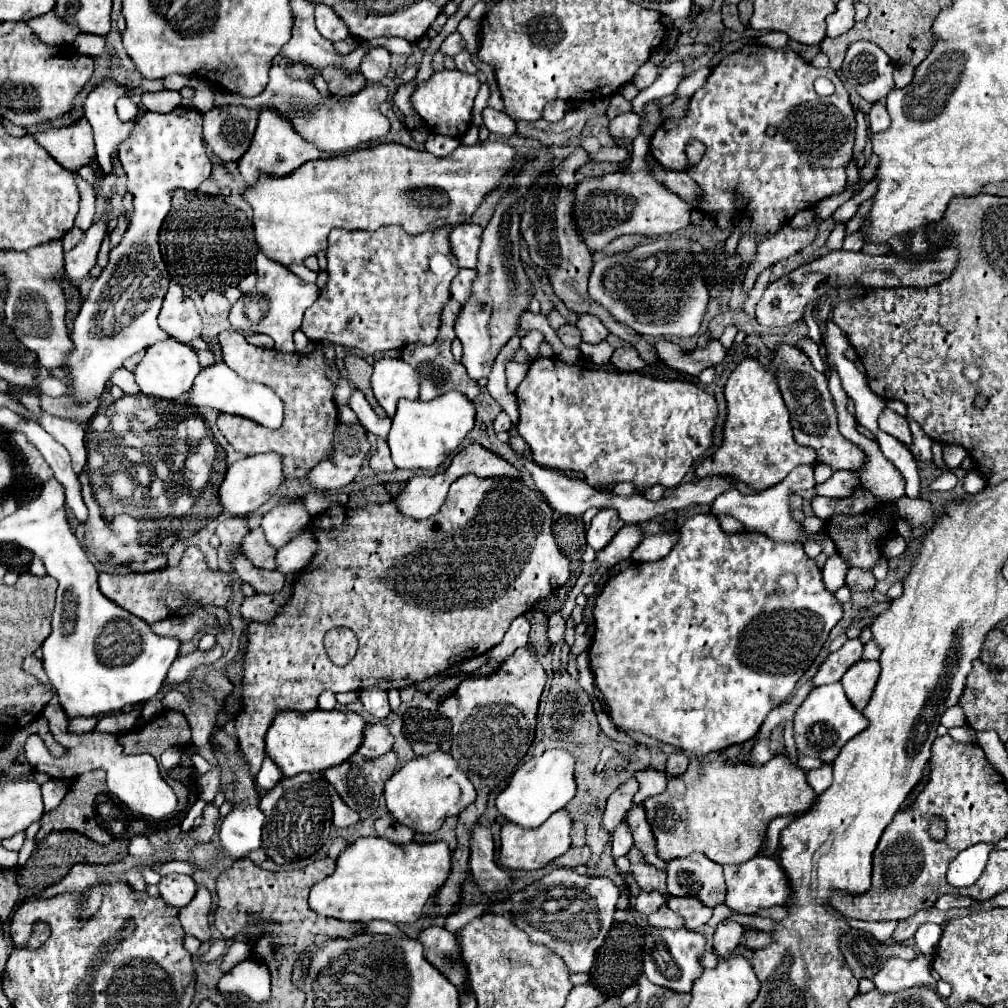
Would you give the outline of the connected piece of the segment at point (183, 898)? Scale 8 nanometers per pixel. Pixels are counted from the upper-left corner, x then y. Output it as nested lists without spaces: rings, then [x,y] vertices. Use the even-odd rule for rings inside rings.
[[[169,874],[169,876],[165,876],[161,880],[159,892],[161,892],[161,898],[169,906],[181,910],[181,908],[185,908],[193,900],[193,896],[197,892],[197,884],[187,874]]]

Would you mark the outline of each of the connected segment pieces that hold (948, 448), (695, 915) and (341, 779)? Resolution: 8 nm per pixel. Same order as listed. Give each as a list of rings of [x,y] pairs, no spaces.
[[[945,444],[943,446],[943,458],[949,468],[959,468],[965,456],[967,456],[967,452],[959,444]]]
[[[671,896],[667,900],[667,906],[673,912],[677,912],[677,914],[681,914],[685,918],[685,926],[687,928],[691,928],[691,926],[695,928],[695,926],[707,924],[707,920],[713,914],[711,908],[705,908],[697,898],[691,898],[691,896],[689,898],[675,898],[675,896]]]
[[[393,750],[377,760],[365,760],[363,756],[355,754],[345,764],[339,764],[339,766],[325,770],[325,780],[339,792],[341,800],[351,810],[355,810],[361,818],[369,818],[379,806],[379,800],[383,794],[383,784],[395,774],[395,770],[397,770],[397,756]]]

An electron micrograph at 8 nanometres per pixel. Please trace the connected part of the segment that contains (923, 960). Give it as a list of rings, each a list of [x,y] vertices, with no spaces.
[[[917,954],[917,958],[911,962],[889,958],[889,962],[873,978],[875,988],[887,994],[887,992],[897,992],[911,986],[931,984],[933,982],[931,964],[933,964],[933,956],[925,956],[925,954]]]

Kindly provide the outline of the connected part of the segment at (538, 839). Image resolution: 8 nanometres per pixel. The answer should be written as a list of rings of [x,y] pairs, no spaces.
[[[565,810],[555,812],[549,820],[533,830],[525,830],[513,822],[505,822],[501,828],[501,852],[499,862],[511,870],[539,870],[553,862],[557,856],[565,854],[571,848],[571,826],[573,820]]]

